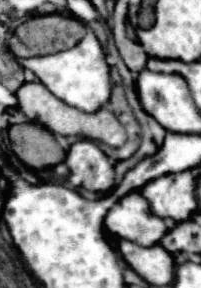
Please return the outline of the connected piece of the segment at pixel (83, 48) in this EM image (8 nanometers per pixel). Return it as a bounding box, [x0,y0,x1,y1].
[21,30,111,112]

